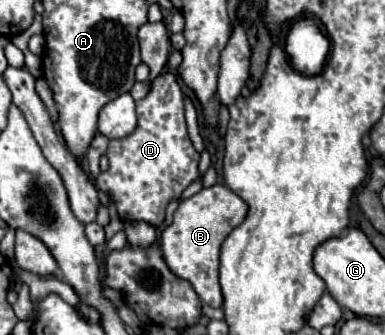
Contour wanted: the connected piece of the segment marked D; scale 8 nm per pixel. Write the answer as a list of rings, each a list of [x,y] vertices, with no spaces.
[[[175,73],[159,75],[153,81],[151,93],[137,101],[137,117],[137,129],[129,137],[109,141],[109,169],[95,179],[95,185],[113,199],[121,221],[145,221],[161,227],[169,201],[179,197],[189,183],[201,179],[199,153],[187,135],[183,93]]]

